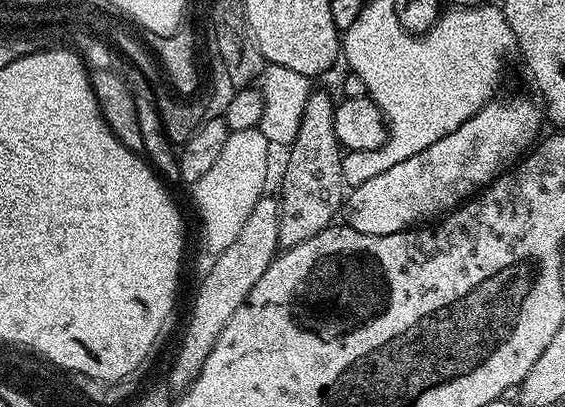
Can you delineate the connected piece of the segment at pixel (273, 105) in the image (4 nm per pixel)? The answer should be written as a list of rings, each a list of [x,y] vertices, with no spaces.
[[[268,64],[259,81],[259,90],[262,95],[263,111],[262,119],[258,126],[232,131],[231,136],[225,141],[225,149],[221,149],[221,157],[217,157],[216,163],[205,172],[205,177],[193,185],[195,191],[195,207],[199,210],[199,219],[203,222],[203,239],[211,253],[218,253],[229,249],[230,243],[241,233],[241,225],[249,217],[253,205],[257,205],[259,196],[264,194],[263,182],[267,179],[267,140],[283,147],[290,146],[296,139],[297,130],[300,129],[301,116],[304,113],[305,103],[311,92],[310,78],[293,69],[285,69],[284,66]]]

